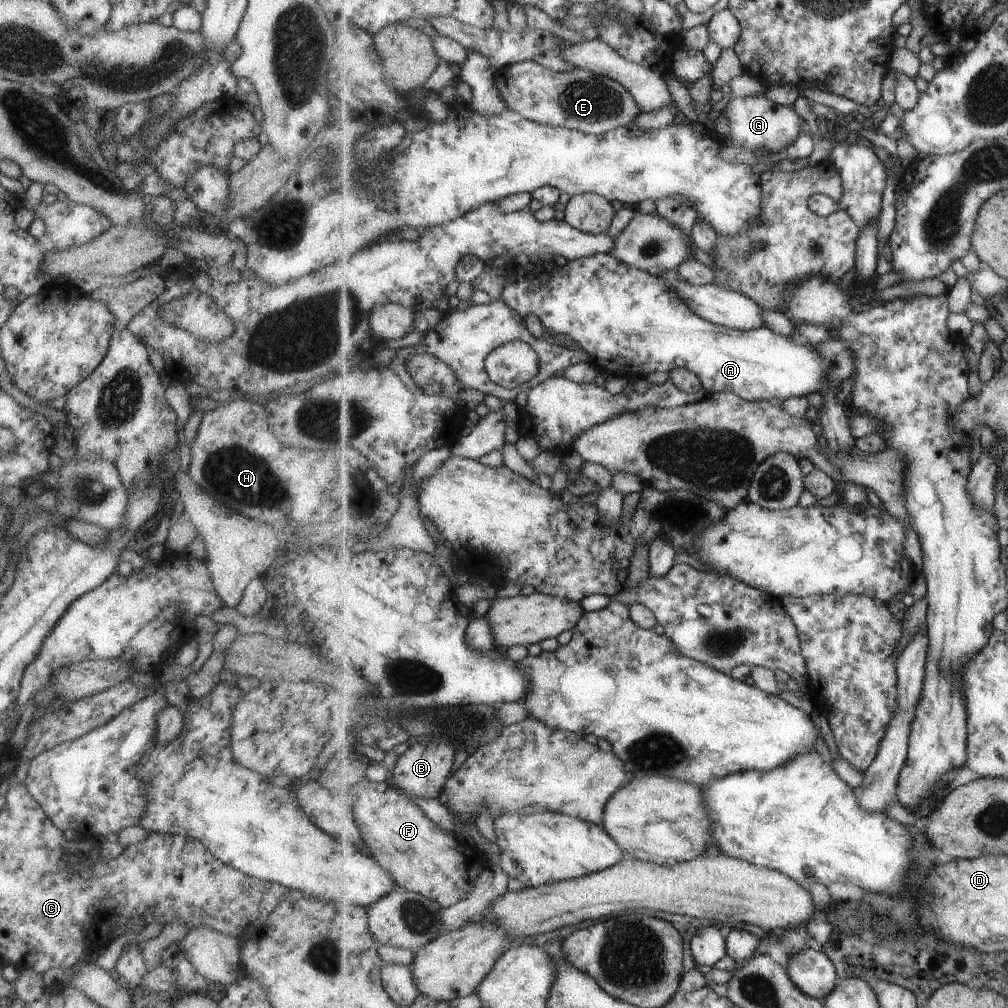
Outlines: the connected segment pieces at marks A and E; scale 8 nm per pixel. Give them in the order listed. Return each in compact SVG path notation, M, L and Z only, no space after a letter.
M597 253L593 256L581 257L568 261L562 267L555 270L545 271L542 262L535 262L533 265L519 265L514 262L509 263L503 268L503 275L506 277L505 285L501 293L501 298L513 309L516 310L523 318L533 313L543 324L547 334L564 334L569 339L577 342L581 348L587 351L591 359L599 359L603 366L609 366L609 362L613 362L612 374L624 375L625 378L631 381L638 377L644 377L655 370L659 372L669 373L674 367L689 369L702 379L702 388L708 392L708 395L713 392L731 391L738 394L746 401L770 401L771 399L788 399L791 397L804 397L813 394L813 392L821 393L826 390L826 369L828 368L828 360L826 356L818 351L817 343L811 341L793 340L790 335L777 334L768 326L761 327L752 331L742 331L732 329L723 325L715 324L706 318L699 316L673 289L670 289L668 282L663 277L652 275L650 272L641 270L640 268L629 266L626 262L619 260L611 253Z
M527 59L500 69L495 84L509 109L541 125L605 134L617 127L633 125L642 112L634 94L623 83L587 69L575 68L559 72Z

